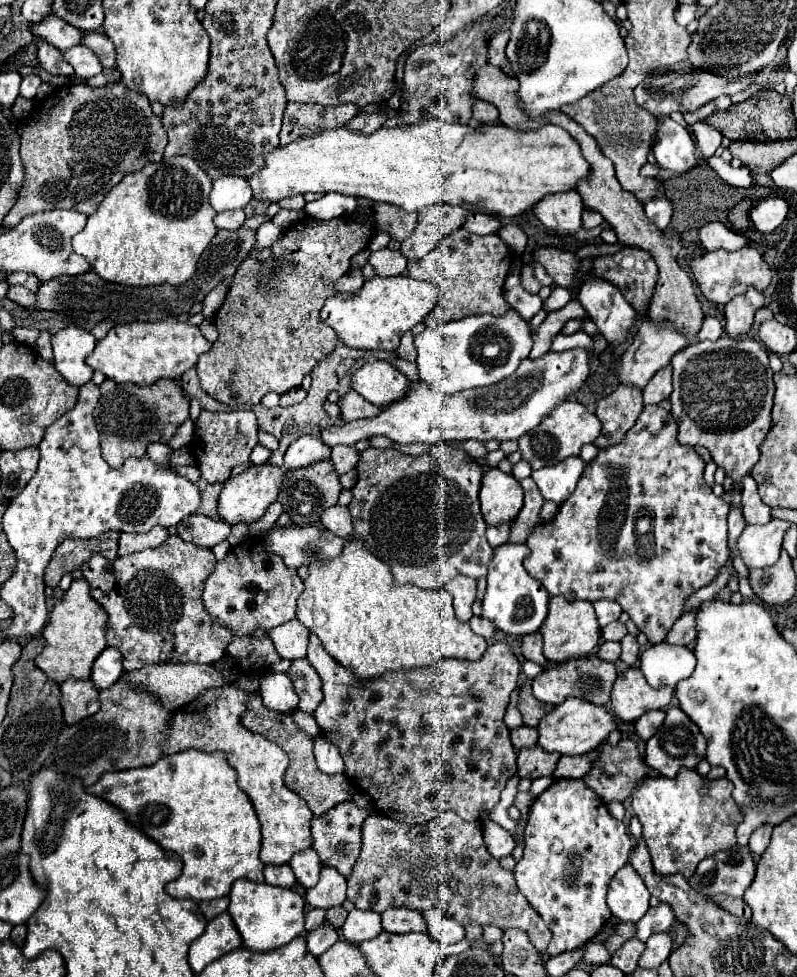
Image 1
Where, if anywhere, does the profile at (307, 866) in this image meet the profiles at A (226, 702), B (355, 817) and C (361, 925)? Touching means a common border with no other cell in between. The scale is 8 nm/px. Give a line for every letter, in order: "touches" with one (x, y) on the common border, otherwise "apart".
A: touches (298, 851)
B: touches (317, 855)
C: apart

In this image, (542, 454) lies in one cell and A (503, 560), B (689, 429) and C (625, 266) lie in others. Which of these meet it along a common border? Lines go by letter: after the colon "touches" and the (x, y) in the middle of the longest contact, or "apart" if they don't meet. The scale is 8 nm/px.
A: apart
B: apart
C: apart

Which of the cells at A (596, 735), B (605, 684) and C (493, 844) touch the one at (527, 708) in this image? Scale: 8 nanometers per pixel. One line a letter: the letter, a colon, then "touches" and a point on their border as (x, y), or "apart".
A: touches (545, 715)
B: touches (537, 698)
C: apart

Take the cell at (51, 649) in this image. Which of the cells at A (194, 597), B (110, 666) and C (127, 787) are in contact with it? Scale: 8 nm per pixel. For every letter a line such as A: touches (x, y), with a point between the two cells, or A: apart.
A: touches (101, 607)
B: touches (94, 661)
C: apart

